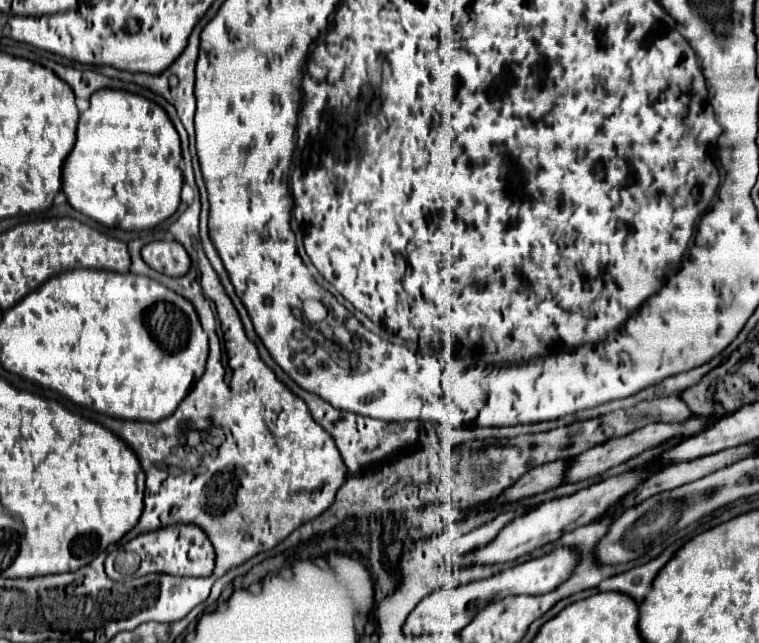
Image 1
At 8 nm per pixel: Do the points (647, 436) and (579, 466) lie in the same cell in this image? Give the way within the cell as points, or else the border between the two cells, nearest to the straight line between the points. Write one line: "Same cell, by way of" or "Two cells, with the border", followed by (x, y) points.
Same cell, by way of (592, 465)

